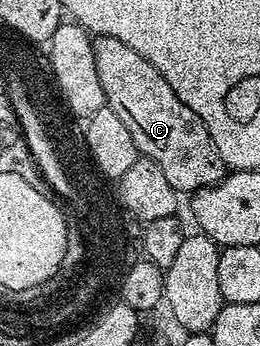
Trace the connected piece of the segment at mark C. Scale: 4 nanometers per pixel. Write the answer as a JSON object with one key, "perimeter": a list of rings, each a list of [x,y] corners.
{"perimeter":[[[96,35],[91,45],[93,58],[97,62],[97,76],[101,78],[101,90],[105,90],[106,107],[112,108],[121,122],[125,122],[129,134],[133,134],[133,142],[140,157],[157,162],[165,178],[169,178],[169,186],[173,186],[180,194],[194,194],[221,182],[228,175],[229,169],[217,154],[213,138],[209,138],[209,130],[205,130],[205,122],[201,122],[201,118],[193,114],[193,110],[189,110],[189,106],[185,106],[177,94],[173,94],[173,86],[161,78],[157,66],[153,66],[153,62],[145,62],[145,58],[141,58],[133,46],[125,46],[125,42],[117,42],[117,38],[112,36]]]}

